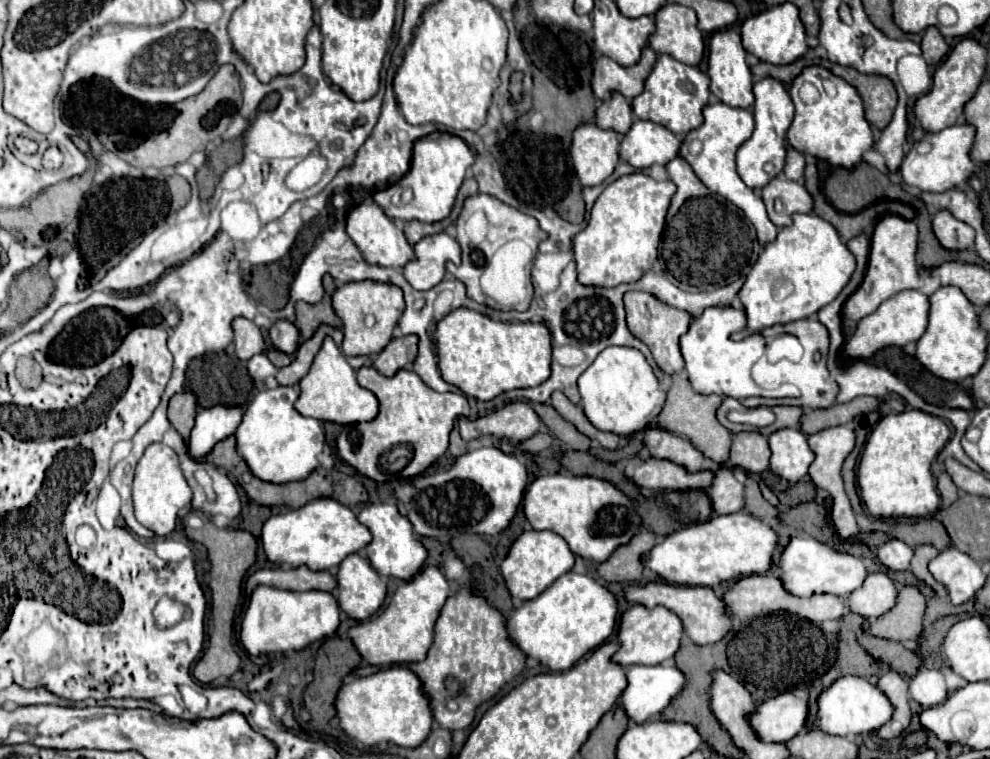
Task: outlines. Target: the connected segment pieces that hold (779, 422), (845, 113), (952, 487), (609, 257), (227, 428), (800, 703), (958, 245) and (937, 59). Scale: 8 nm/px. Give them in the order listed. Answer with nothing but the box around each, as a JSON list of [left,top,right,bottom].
[[772,406,802,432],[788,66,874,170],[938,472,958,508],[574,172,676,288],[190,406,244,458],[750,692,808,742],[932,210,974,250],[922,26,948,66]]

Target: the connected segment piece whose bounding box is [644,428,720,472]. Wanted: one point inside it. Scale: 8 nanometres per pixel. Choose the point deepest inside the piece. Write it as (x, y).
(663, 444)

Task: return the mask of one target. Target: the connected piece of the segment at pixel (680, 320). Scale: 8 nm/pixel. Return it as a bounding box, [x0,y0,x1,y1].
[623,292,690,374]

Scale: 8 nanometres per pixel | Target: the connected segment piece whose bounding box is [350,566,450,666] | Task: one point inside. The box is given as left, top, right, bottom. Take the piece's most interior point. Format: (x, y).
(403, 631)

